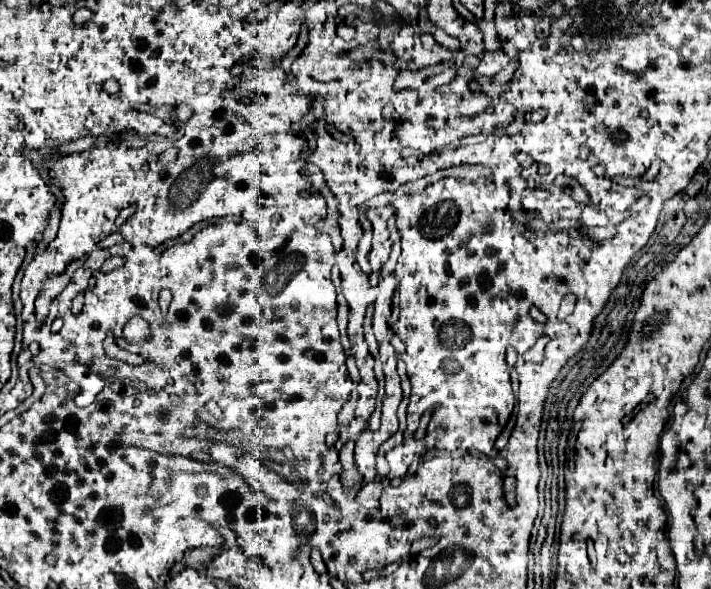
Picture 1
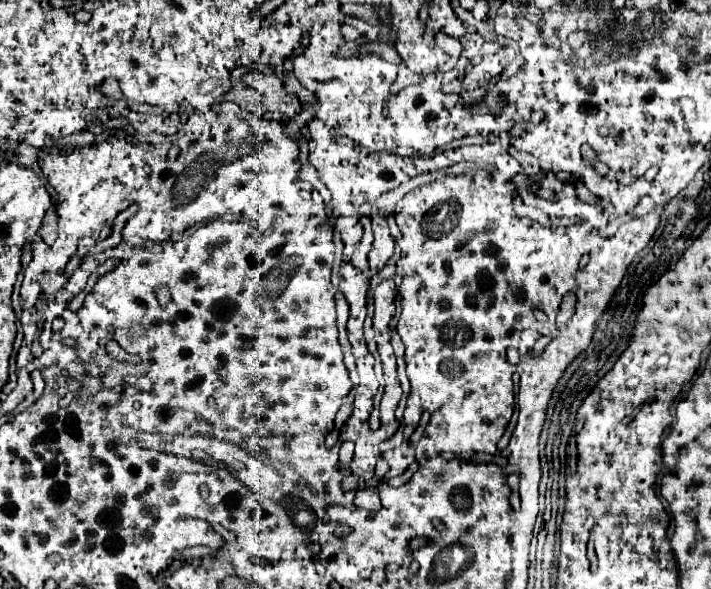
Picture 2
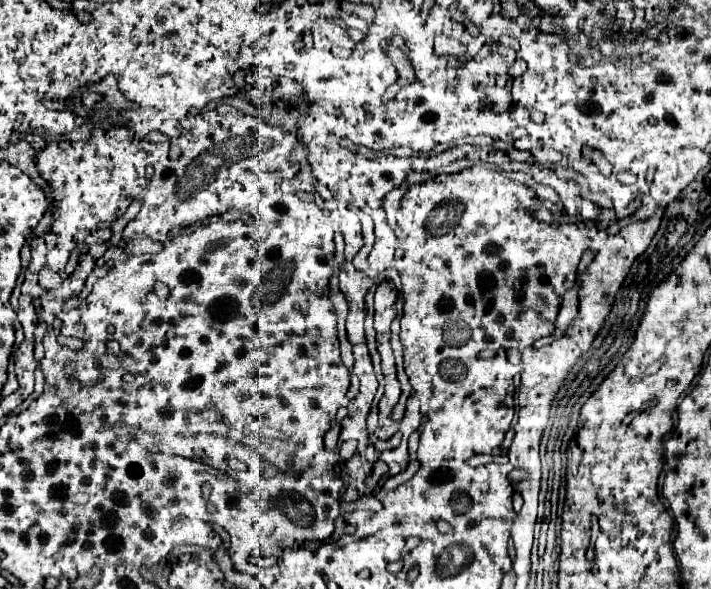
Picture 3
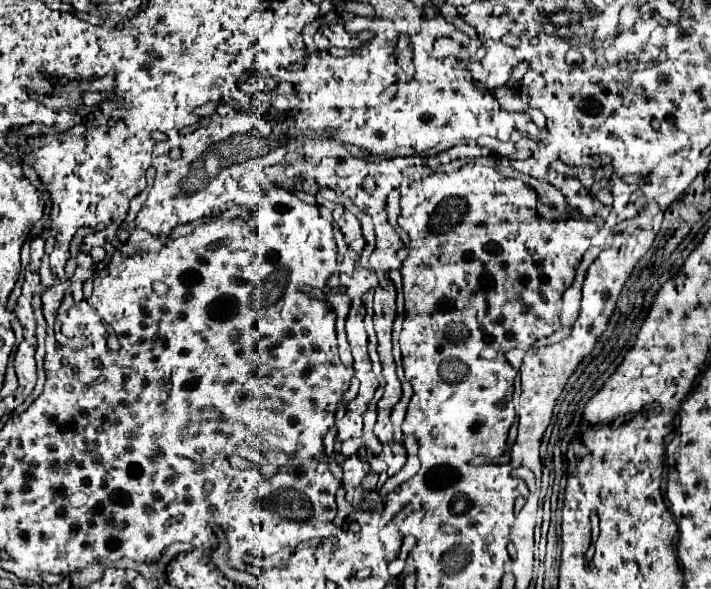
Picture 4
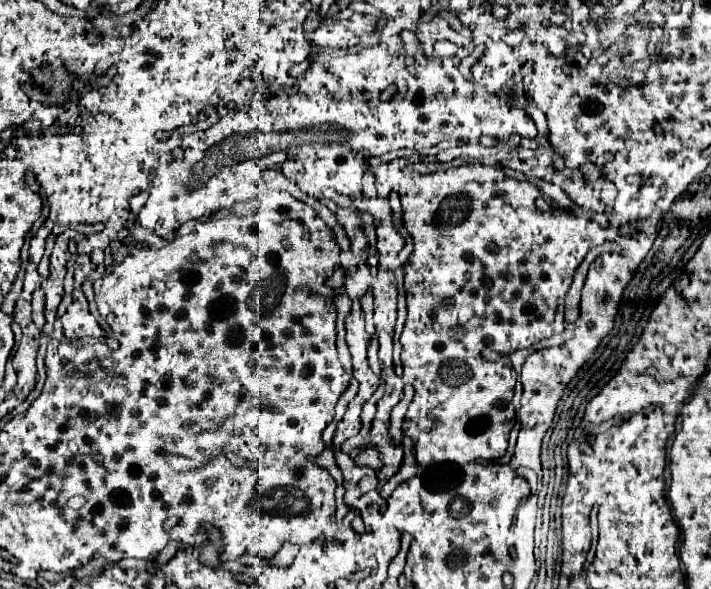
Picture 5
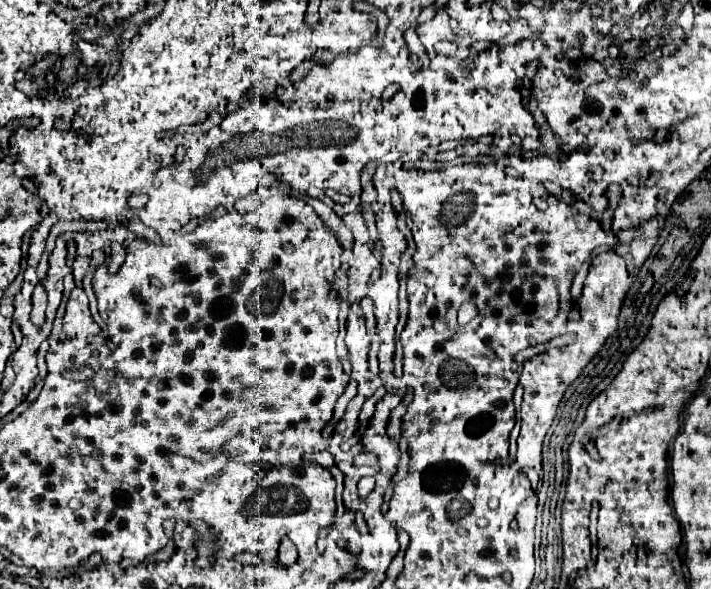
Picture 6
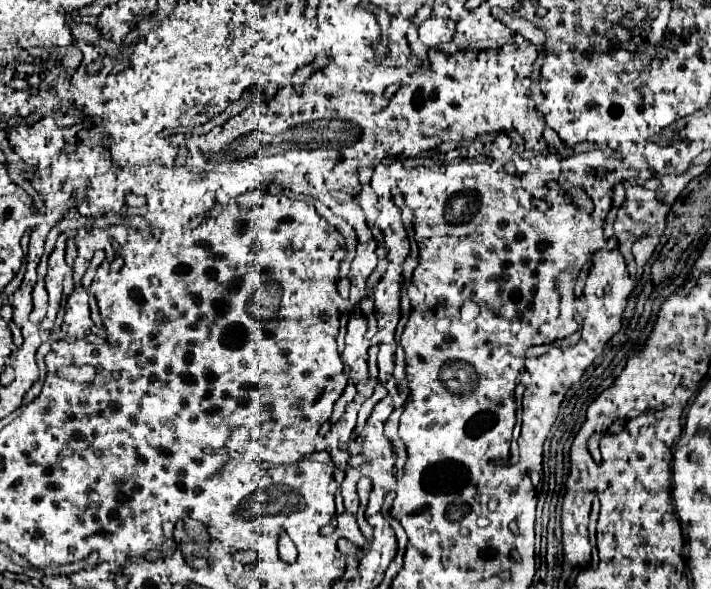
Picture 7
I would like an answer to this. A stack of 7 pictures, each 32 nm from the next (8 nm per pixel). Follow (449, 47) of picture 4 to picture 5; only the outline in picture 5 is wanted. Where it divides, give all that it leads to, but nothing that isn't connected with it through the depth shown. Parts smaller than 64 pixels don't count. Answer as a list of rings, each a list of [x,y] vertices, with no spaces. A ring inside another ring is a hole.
[[[445,39],[435,43],[433,54],[440,57],[454,56],[458,49],[459,47],[455,43]]]

